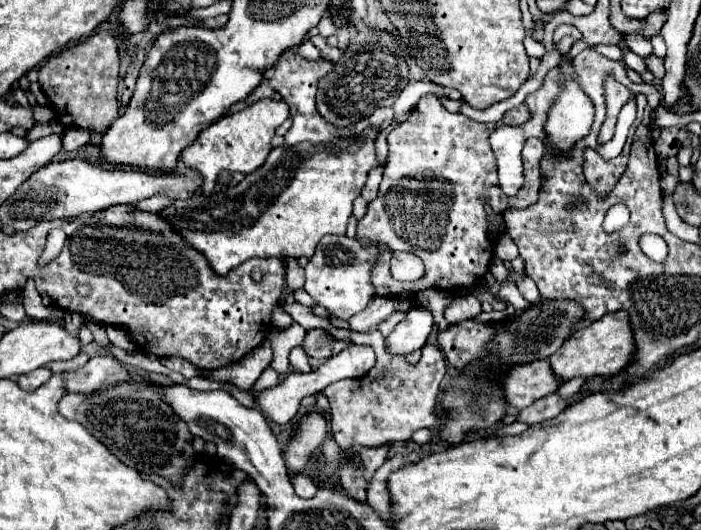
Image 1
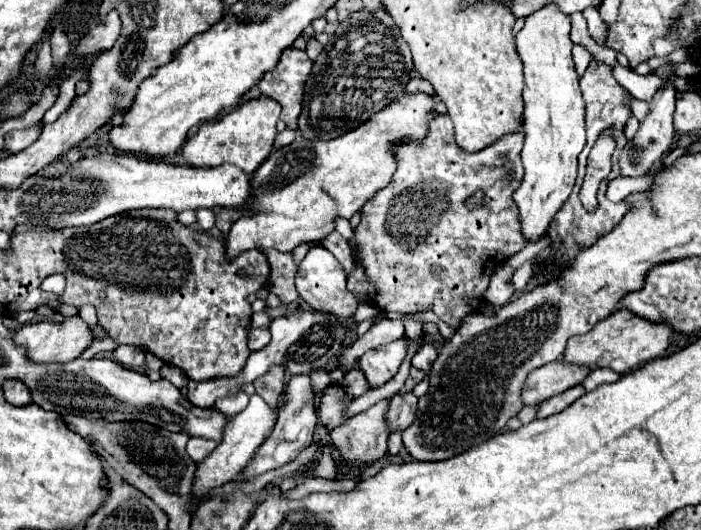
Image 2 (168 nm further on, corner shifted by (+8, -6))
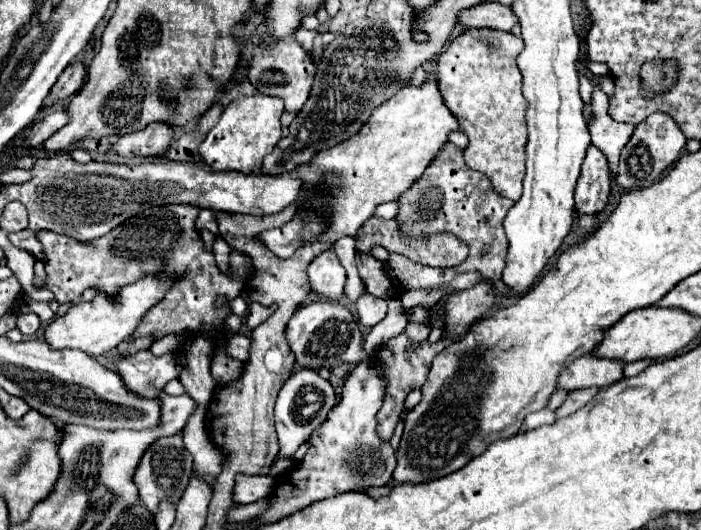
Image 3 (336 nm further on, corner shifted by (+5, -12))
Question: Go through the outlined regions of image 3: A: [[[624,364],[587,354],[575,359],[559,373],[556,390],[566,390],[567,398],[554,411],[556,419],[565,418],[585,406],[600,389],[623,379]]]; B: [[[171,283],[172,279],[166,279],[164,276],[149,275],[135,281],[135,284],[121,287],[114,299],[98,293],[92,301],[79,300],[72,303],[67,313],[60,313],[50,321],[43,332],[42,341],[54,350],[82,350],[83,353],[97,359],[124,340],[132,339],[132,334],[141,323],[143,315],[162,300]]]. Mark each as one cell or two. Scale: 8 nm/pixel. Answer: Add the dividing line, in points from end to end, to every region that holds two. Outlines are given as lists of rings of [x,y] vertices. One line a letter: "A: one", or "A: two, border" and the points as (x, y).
A: two, border (599, 389), (595, 385), (590, 385), (569, 392)
B: one

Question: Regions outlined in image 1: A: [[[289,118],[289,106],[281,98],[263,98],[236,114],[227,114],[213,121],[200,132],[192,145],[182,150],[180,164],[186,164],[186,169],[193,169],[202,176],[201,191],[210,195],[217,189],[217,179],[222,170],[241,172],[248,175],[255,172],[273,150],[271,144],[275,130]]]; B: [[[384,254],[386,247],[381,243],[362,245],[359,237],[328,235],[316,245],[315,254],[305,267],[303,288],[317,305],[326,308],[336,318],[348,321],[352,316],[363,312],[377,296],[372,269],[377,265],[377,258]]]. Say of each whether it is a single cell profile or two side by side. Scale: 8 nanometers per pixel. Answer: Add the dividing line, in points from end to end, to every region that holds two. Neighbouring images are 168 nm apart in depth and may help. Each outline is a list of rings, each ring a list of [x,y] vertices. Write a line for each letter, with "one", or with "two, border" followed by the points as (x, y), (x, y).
A: one
B: one

